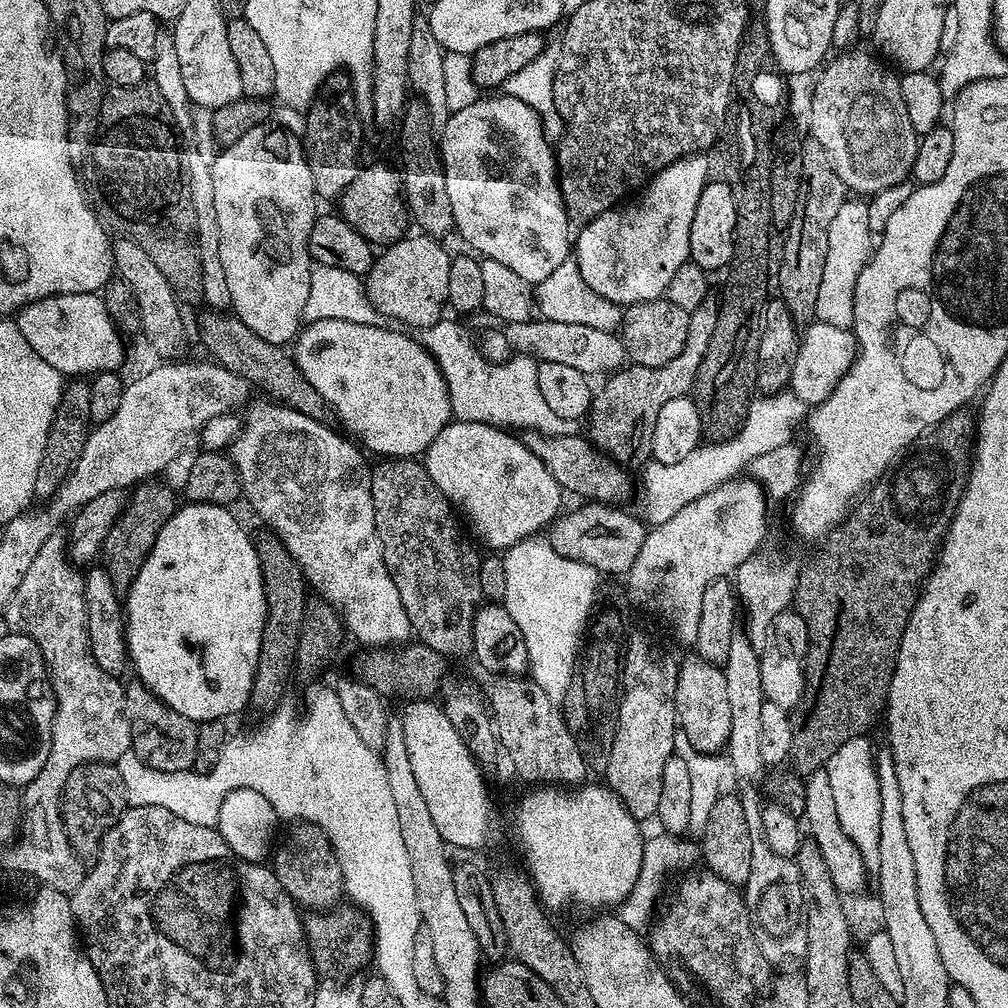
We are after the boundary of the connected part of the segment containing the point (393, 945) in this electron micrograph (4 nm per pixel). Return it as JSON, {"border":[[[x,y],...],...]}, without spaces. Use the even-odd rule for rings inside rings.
{"border":[[[331,687],[310,689],[308,700],[308,712],[301,716],[296,713],[294,705],[284,702],[265,719],[268,720],[265,724],[258,725],[253,732],[244,732],[241,736],[229,735],[214,770],[206,773],[195,770],[159,772],[146,766],[146,762],[139,760],[130,750],[118,761],[124,794],[129,805],[162,806],[162,810],[170,810],[170,814],[178,814],[178,818],[186,818],[186,822],[194,826],[216,828],[223,799],[239,788],[249,788],[262,794],[270,802],[277,817],[284,819],[285,816],[288,822],[317,824],[326,834],[326,838],[330,838],[332,849],[336,851],[344,875],[345,893],[349,897],[352,895],[357,900],[353,901],[365,913],[374,917],[372,960],[376,964],[375,971],[383,980],[392,980],[392,988],[400,992],[400,980],[412,980],[414,977],[414,938],[422,927],[422,921],[416,905],[414,878],[410,878],[410,858],[406,854],[405,844],[402,843],[402,830],[398,830],[398,813],[394,811],[390,782],[386,782],[384,761],[377,749],[366,746],[366,742],[358,738],[358,730],[350,726],[350,718],[346,718],[342,702],[338,702]],[[344,818],[350,818],[348,826],[360,826],[360,820],[354,818],[372,818],[372,846],[368,850],[350,848],[358,846],[358,836],[344,838]]]}

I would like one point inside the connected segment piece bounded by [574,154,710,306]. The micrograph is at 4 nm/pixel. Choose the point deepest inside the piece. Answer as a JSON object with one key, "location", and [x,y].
{"location":[628,254]}

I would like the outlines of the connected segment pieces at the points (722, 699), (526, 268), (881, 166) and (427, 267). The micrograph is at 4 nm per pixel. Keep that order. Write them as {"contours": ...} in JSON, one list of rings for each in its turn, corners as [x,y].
{"contours":[[[[689,654],[679,661],[676,691],[676,722],[687,747],[697,752],[719,753],[730,738],[730,702],[726,699],[726,678],[719,664],[711,664],[701,656]]],[[[492,94],[489,96],[492,96],[489,100],[479,98],[472,105],[466,106],[465,109],[453,111],[444,128],[439,129],[438,147],[440,161],[444,167],[446,198],[450,200],[450,210],[452,211],[452,222],[455,231],[457,233],[460,231],[461,238],[473,248],[473,250],[471,249],[473,253],[481,252],[476,254],[494,262],[502,262],[502,266],[514,270],[514,274],[518,274],[518,278],[522,278],[527,284],[535,286],[540,284],[544,278],[549,277],[558,266],[561,266],[562,263],[570,258],[570,232],[568,236],[570,221],[564,209],[562,194],[560,193],[560,177],[556,171],[556,154],[553,145],[544,137],[540,118],[526,102],[507,94]]],[[[857,50],[849,51],[847,54],[840,54],[836,61],[825,63],[819,69],[820,77],[816,80],[816,85],[812,88],[812,132],[811,139],[817,140],[822,146],[822,150],[826,150],[826,154],[830,158],[830,166],[834,166],[834,171],[838,173],[838,178],[842,178],[845,189],[854,191],[856,194],[864,194],[860,192],[884,192],[887,188],[896,188],[905,179],[911,177],[912,167],[915,164],[915,159],[918,158],[918,146],[920,145],[920,136],[916,128],[911,124],[910,114],[907,113],[906,102],[903,101],[902,90],[900,89],[901,77],[896,76],[888,68],[883,68],[879,64],[875,55],[867,56],[864,52],[856,52]]],[[[423,234],[405,235],[398,243],[385,247],[372,261],[372,269],[363,281],[369,302],[381,317],[397,320],[405,329],[423,330],[434,326],[445,315],[448,304],[452,256],[439,239]]]]}

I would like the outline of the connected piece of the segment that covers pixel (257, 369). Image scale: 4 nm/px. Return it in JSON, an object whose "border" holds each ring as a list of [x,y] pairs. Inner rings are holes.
{"border":[[[224,310],[204,311],[208,312],[204,312],[200,316],[200,340],[204,343],[205,350],[212,355],[209,357],[215,363],[238,374],[243,380],[247,380],[249,385],[256,387],[257,384],[268,395],[265,397],[271,398],[273,401],[298,410],[321,422],[333,419],[333,409],[324,403],[322,394],[318,394],[318,390],[314,390],[314,386],[310,386],[310,382],[297,368],[295,359],[289,353],[287,356],[281,345],[271,344],[264,338],[258,338],[234,314],[229,314]]]}

